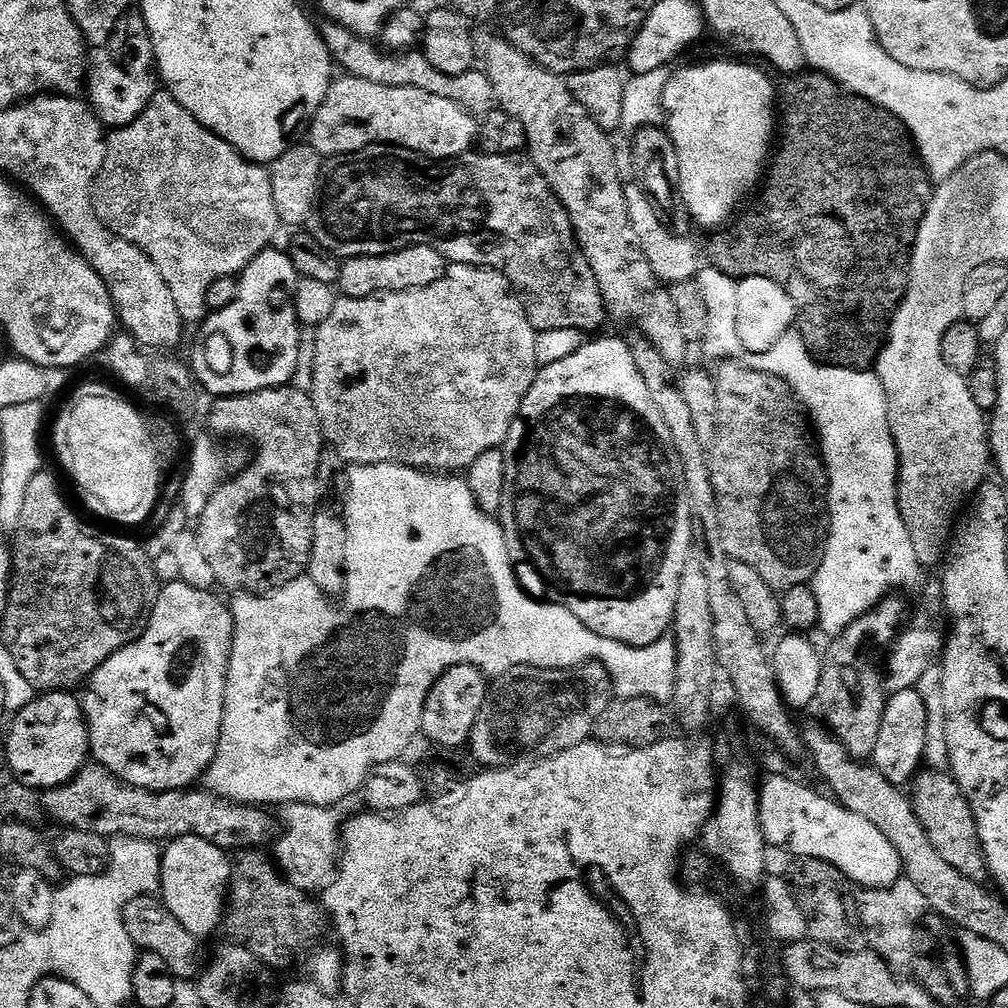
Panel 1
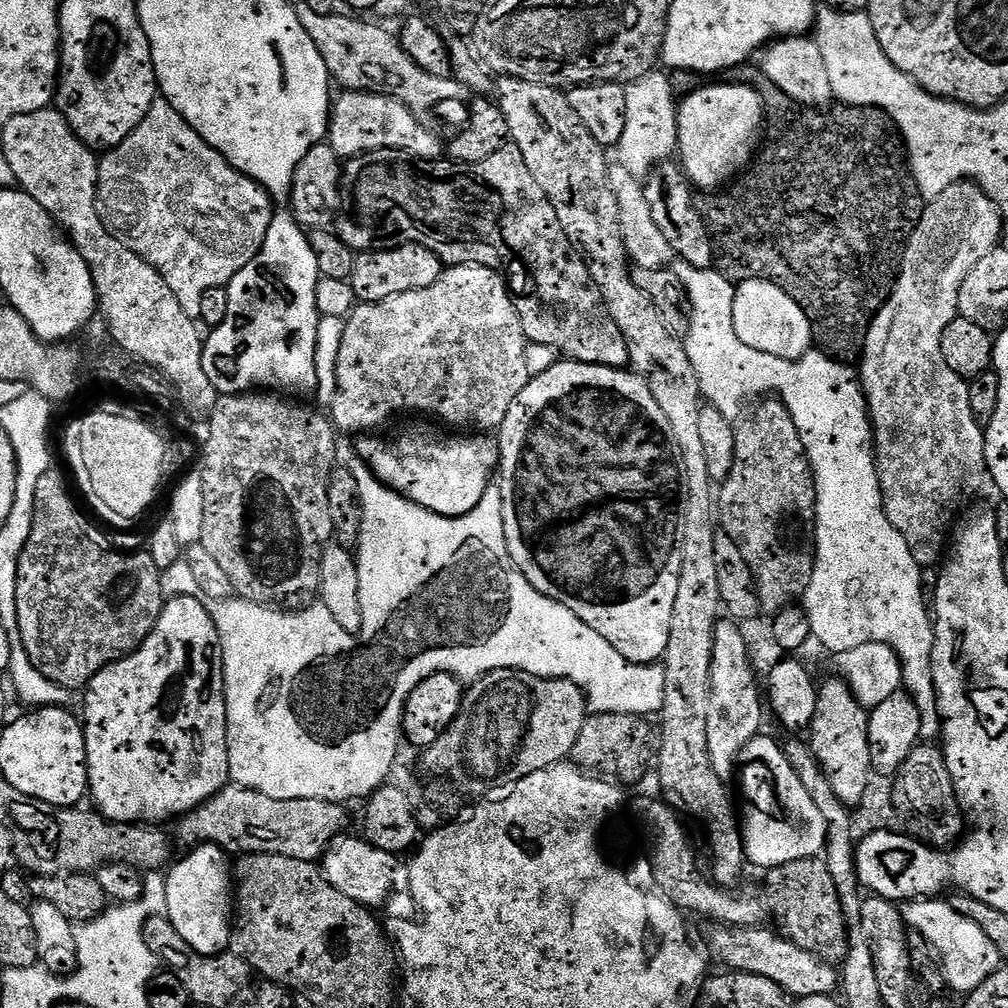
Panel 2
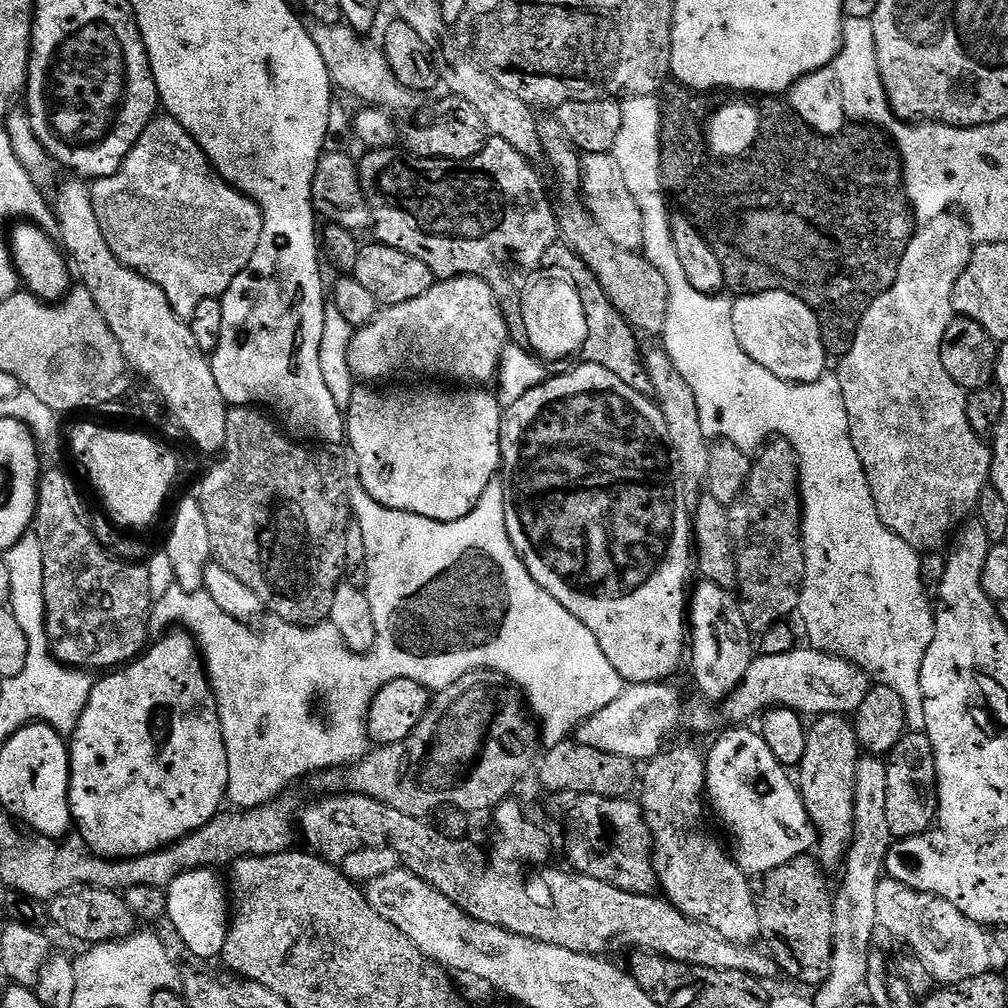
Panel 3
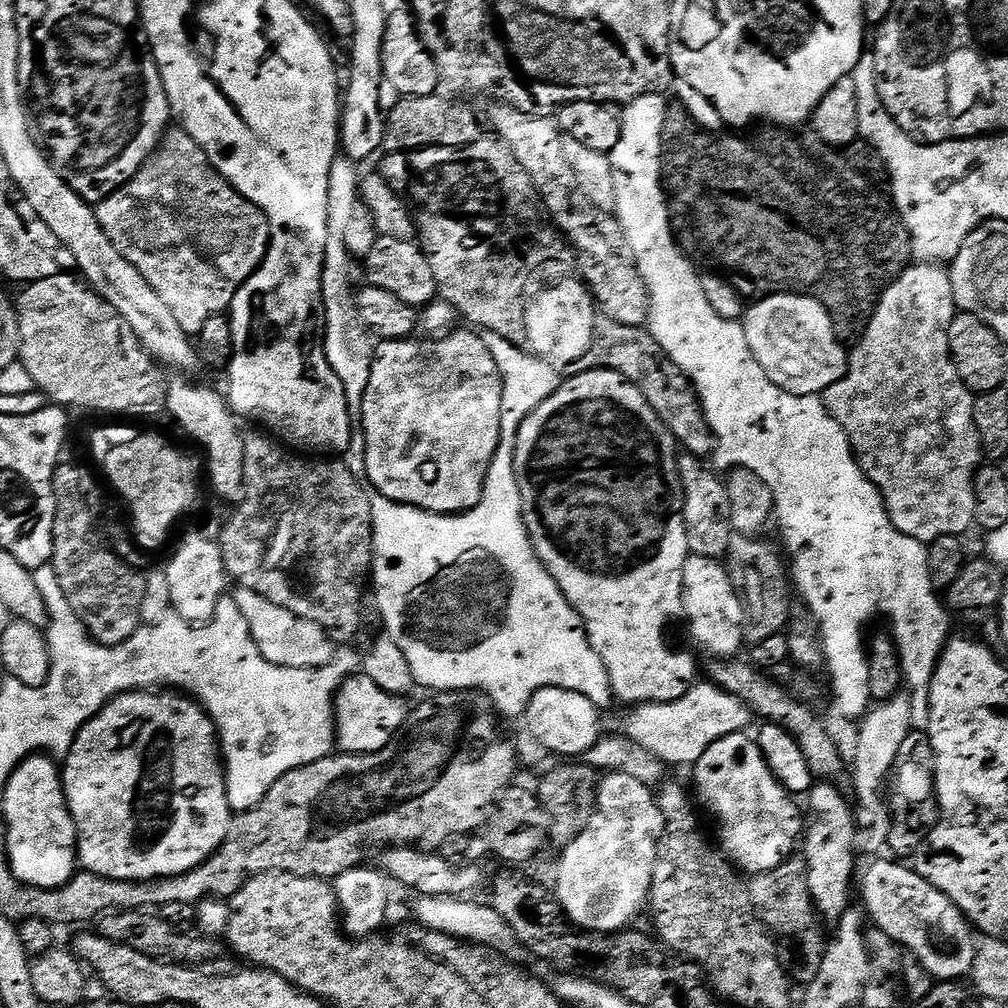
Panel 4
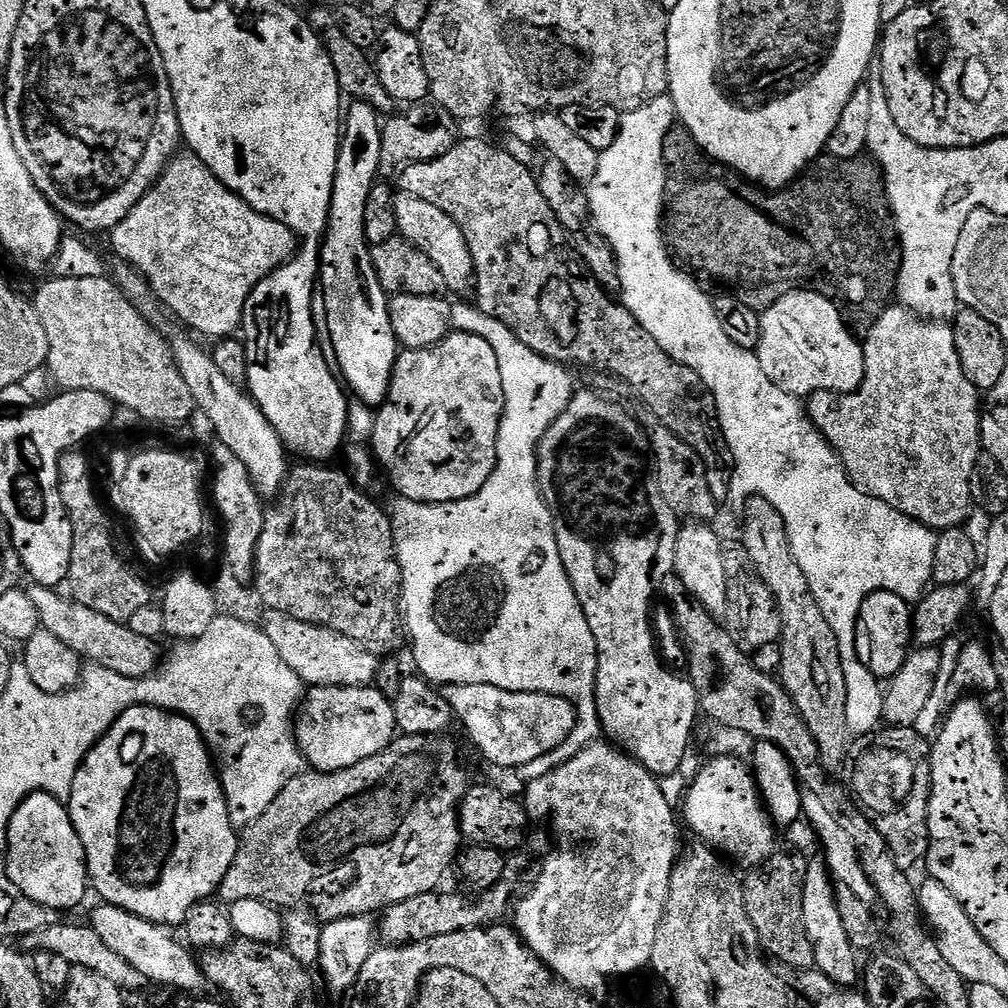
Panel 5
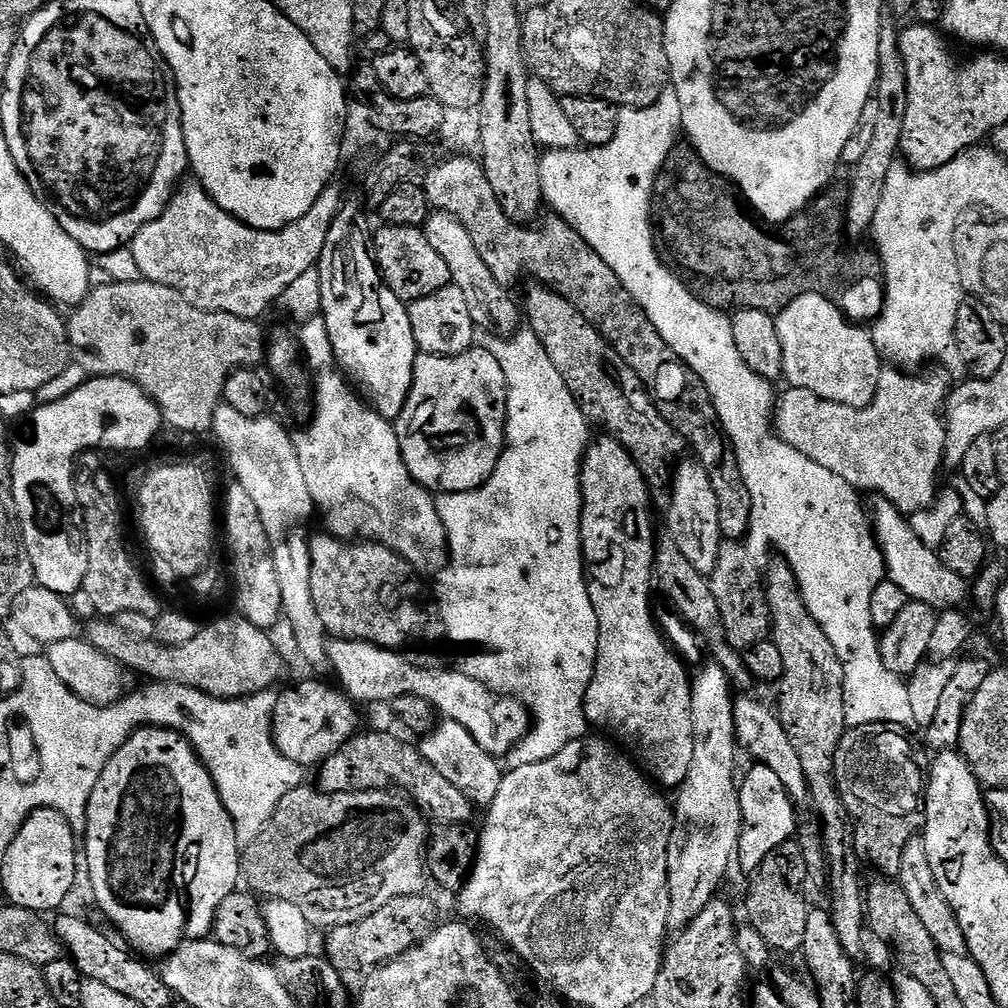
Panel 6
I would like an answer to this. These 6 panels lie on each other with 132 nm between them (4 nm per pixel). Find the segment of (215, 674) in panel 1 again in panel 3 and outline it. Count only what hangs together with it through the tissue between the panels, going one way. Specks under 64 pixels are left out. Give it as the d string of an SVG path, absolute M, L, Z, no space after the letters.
M176 630L161 636L164 637L157 644L155 641L139 658L101 675L104 677L100 676L95 681L89 704L86 705L75 731L70 736L72 782L69 800L72 803L72 819L79 835L88 840L98 855L114 860L129 860L131 856L145 856L186 838L192 832L206 826L215 816L220 815L222 811L220 803L225 803L228 794L228 750L224 741L224 727L220 721L220 707L216 701L216 694L212 691L212 681L209 679L208 669L204 667L200 649L187 631Z

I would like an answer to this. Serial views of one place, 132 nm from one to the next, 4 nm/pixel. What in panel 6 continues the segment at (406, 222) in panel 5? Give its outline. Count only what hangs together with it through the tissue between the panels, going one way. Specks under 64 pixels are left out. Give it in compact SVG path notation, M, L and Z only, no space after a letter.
M433 211L423 229L424 237L430 242L430 246L444 259L450 269L452 283L458 286L458 290L462 290L462 295L470 306L470 318L474 318L477 329L493 332L495 336L513 335L522 324L521 309L517 301L515 304L508 297L509 289L499 284L494 274L490 274L490 266L482 262L482 254L478 254L466 226L462 226L462 222L458 222L458 218L450 214Z

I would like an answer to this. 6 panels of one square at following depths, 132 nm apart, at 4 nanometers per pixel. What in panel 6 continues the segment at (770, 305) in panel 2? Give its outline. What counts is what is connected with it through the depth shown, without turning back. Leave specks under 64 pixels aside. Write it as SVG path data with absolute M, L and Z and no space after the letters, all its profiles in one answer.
M806 294L790 306L786 306L776 316L778 326L778 339L782 342L782 366L784 367L783 379L793 388L810 390L818 394L818 398L829 400L842 406L851 408L865 408L874 398L878 390L878 378L882 367L882 357L872 341L871 331L857 326L849 320L844 313L839 312L836 307L826 298L818 294Z

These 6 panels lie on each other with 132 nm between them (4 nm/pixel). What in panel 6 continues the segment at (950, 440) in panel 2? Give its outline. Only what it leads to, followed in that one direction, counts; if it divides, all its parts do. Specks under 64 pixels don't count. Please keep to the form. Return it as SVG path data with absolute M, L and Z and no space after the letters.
M896 366L881 367L878 390L865 408L851 408L818 398L810 390L785 387L785 392L774 400L774 431L786 446L794 446L798 454L806 454L810 462L826 466L860 494L876 492L877 497L891 502L899 512L911 517L936 503L936 479L944 468L946 430L944 429L944 402L948 398L950 383L940 372L913 374Z

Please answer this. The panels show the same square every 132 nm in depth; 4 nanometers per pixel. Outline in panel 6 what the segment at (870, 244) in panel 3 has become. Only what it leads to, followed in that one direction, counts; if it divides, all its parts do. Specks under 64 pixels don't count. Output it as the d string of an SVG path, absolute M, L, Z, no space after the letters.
M680 142L670 150L666 162L661 166L660 172L656 176L656 185L652 187L652 227L658 233L655 237L656 251L660 253L664 263L679 276L683 284L692 289L695 296L702 297L704 303L712 305L713 308L725 314L742 308L778 314L783 308L790 306L790 302L794 302L806 294L818 294L822 298L826 298L839 312L844 313L853 322L864 322L860 320L875 322L880 319L880 311L884 309L884 266L880 263L879 252L871 247L868 247L869 249L856 248L853 252L844 248L844 240L846 241L846 225L844 223L846 200L839 191L828 195L828 200L820 200L820 204L816 204L816 208L812 208L812 212L808 212L807 216L800 216L800 220L792 220L792 224L788 224L788 228L780 228L780 232L768 232L767 226L760 228L760 224L756 224L756 220L752 220L752 216L748 216L748 208L744 206L744 203L741 203L740 196L736 196L736 192L732 192L732 188L728 188L728 185L730 182L725 179L717 180L717 175L707 169L691 144Z

